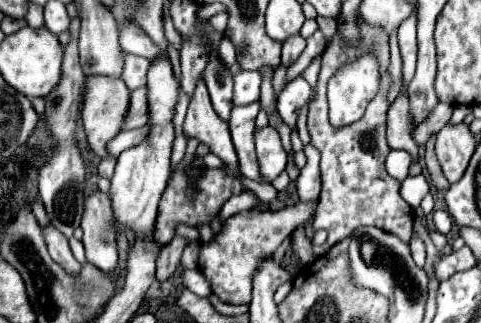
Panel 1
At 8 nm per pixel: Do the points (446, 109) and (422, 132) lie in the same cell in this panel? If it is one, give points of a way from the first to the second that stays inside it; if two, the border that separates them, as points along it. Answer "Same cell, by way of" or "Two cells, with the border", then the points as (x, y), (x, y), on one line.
Same cell, by way of (433, 122)

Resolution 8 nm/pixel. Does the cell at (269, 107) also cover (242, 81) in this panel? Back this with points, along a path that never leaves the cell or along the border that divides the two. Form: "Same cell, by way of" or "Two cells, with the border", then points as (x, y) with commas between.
Two cells, with the border (259, 101), (260, 87), (262, 81), (264, 80), (264, 73), (262, 73), (260, 70)

